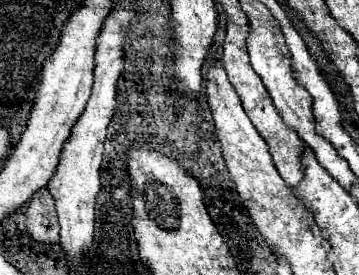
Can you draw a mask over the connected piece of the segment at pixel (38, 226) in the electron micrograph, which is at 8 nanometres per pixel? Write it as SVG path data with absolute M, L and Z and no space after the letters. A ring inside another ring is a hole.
M40 189L32 195L30 207L26 211L28 233L36 241L58 243L58 221L54 211L54 199L48 189Z

